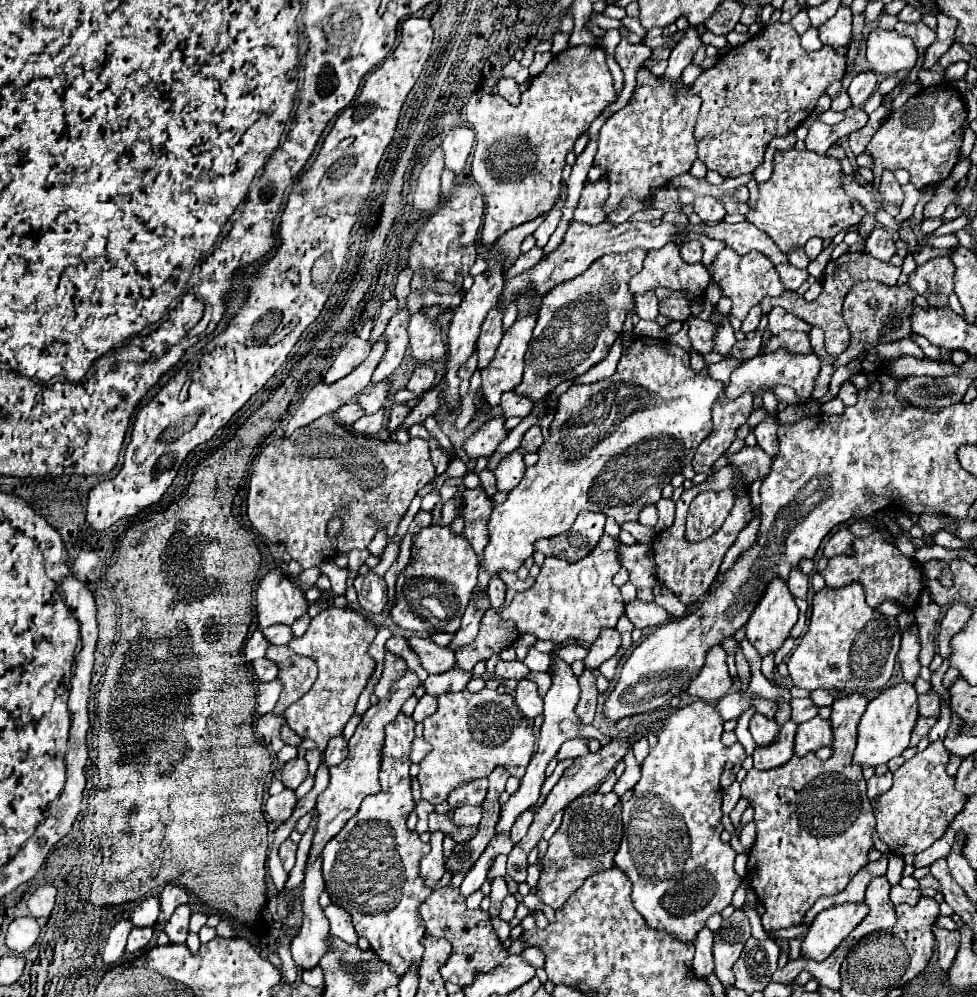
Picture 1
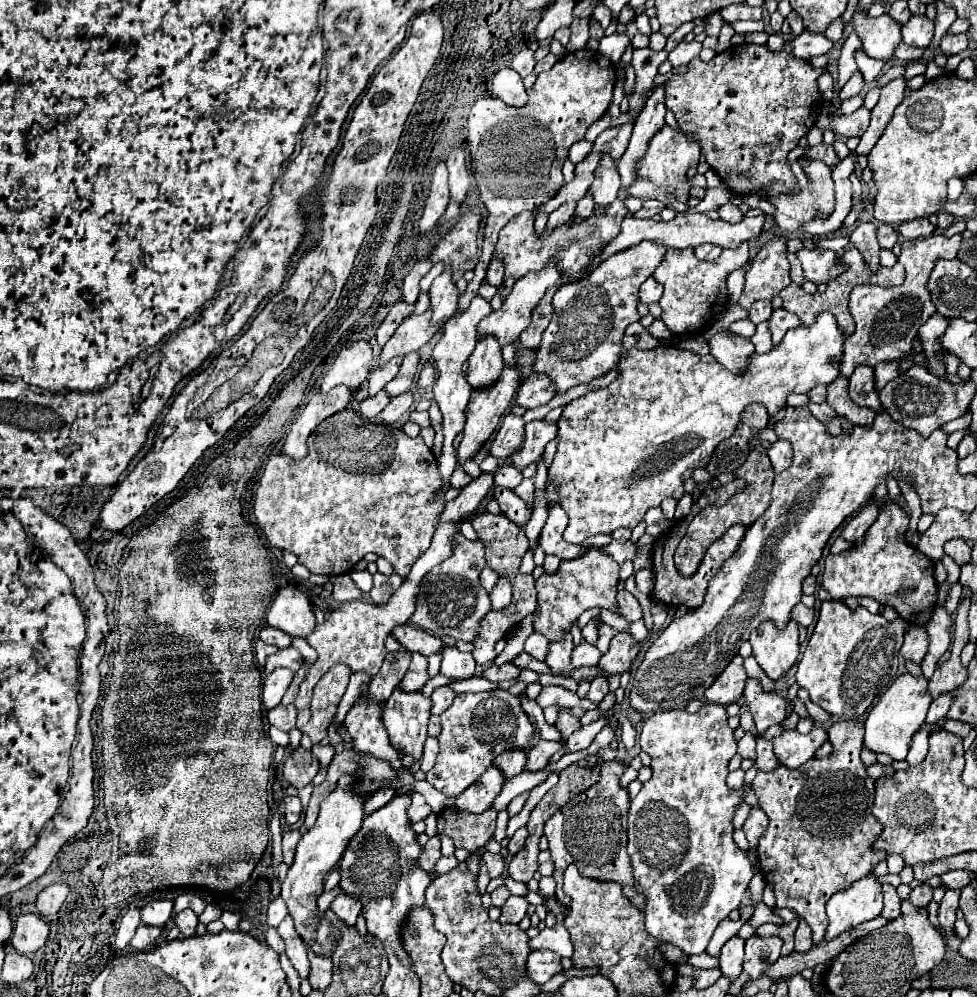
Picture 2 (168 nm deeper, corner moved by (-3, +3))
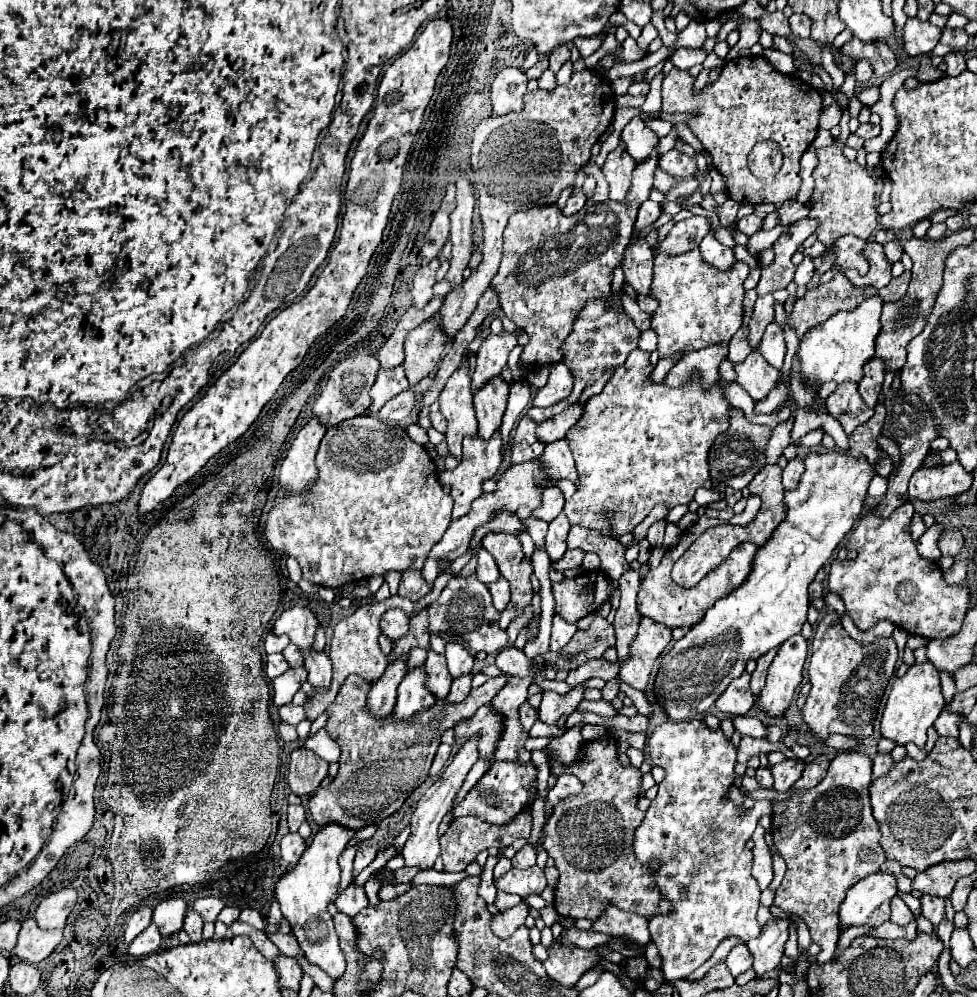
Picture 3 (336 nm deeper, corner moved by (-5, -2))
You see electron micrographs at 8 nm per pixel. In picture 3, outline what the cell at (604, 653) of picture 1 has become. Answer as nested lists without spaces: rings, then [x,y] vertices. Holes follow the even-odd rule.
[[[642,618],[638,636],[632,642],[630,660],[620,662],[620,678],[626,684],[630,684],[632,688],[646,692],[652,666],[654,666],[656,658],[668,648],[670,640],[672,640],[670,628],[656,624],[650,618]]]

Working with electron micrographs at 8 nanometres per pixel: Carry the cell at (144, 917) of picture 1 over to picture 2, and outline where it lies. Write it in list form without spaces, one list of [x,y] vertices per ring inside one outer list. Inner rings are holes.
[[[160,899],[160,901],[152,901],[142,909],[142,921],[146,925],[156,925],[156,927],[164,927],[166,921],[172,915],[172,901],[168,899]]]

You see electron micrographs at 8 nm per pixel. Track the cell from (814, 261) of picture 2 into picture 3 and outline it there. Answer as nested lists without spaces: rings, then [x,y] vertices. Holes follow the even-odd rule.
[[[842,236],[836,244],[836,264],[842,268],[840,272],[846,272],[850,268],[858,270],[858,274],[866,274],[868,272],[868,260],[866,256],[862,256],[864,252],[864,246],[866,246],[866,240],[858,238],[858,236]]]

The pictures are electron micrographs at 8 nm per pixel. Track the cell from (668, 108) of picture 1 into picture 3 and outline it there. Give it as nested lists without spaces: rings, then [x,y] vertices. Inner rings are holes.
[[[674,148],[660,158],[660,168],[676,178],[688,178],[688,176],[694,176],[696,162],[692,162],[690,156],[686,156],[684,152]]]

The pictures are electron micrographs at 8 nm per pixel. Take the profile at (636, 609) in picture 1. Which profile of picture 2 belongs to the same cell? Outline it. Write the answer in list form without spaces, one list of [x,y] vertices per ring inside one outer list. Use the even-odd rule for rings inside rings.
[[[630,591],[618,593],[618,609],[620,609],[620,615],[624,619],[628,619],[630,623],[642,619],[642,605],[638,603],[638,599]]]

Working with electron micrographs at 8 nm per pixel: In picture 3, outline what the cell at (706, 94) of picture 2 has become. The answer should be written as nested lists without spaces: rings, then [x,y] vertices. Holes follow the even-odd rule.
[[[746,56],[746,58],[736,58],[736,60],[730,60],[726,62],[726,66],[722,68],[720,72],[720,78],[706,86],[698,96],[692,94],[692,86],[694,86],[694,78],[686,72],[686,70],[678,70],[678,68],[672,68],[672,72],[664,78],[662,82],[662,112],[698,112],[698,116],[694,120],[688,122],[690,130],[698,136],[698,140],[704,144],[704,150],[712,156],[712,162],[716,166],[716,170],[726,178],[726,186],[728,186],[728,196],[740,204],[762,204],[762,202],[770,202],[770,204],[782,204],[784,200],[790,200],[790,198],[796,198],[798,190],[800,190],[800,158],[804,154],[804,150],[812,144],[812,140],[816,138],[816,132],[818,132],[818,118],[820,118],[820,112],[822,112],[822,94],[812,88],[810,84],[802,82],[800,78],[796,76],[788,76],[788,74],[780,74],[778,70],[772,68],[772,64],[764,58],[764,56]]]

